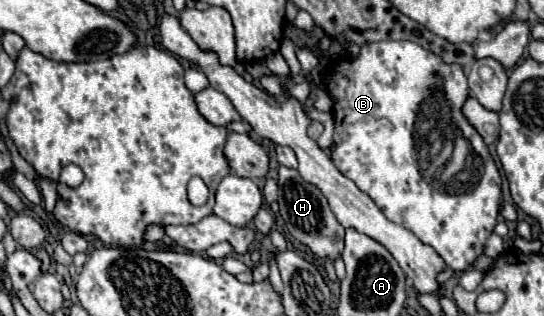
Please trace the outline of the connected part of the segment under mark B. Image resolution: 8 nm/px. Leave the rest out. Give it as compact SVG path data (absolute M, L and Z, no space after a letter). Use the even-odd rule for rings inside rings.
M375 42L375 44L365 44L361 48L359 58L353 60L341 60L335 66L335 72L331 72L327 76L327 90L331 94L333 102L333 120L335 120L335 134L333 134L333 148L331 148L331 160L335 162L335 166L339 168L341 174L345 174L349 180L353 180L359 190L363 190L379 208L381 212L395 224L411 230L421 242L433 246L443 260L447 262L447 266L451 270L467 270L481 254L483 254L483 242L491 236L495 224L497 224L497 214L499 214L499 204L501 204L501 174L493 162L493 156L489 154L489 148L485 146L483 138L479 136L479 132L463 118L461 114L461 106L469 96L469 86L467 86L467 76L463 74L461 66L457 64L445 64L439 56L435 56L433 52L421 48L415 42ZM435 98L435 148L415 148L415 120L419 114L419 108L425 100Z

